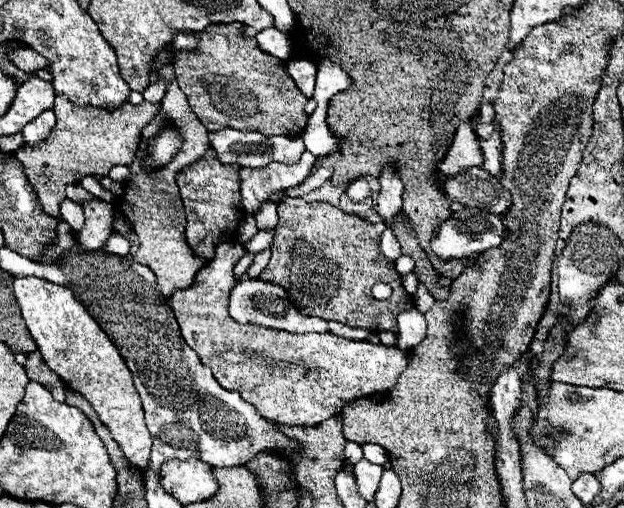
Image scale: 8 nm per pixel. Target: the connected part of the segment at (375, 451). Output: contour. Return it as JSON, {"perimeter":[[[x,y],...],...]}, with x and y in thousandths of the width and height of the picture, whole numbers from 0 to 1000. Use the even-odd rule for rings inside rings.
{"perimeter":[[[591,872],[591,876],[582,876],[582,900],[585,900],[588,907],[607,911],[607,915],[617,915],[617,911],[623,907],[623,900],[620,900],[620,888],[617,888],[614,880],[607,880],[607,876],[598,876],[598,872]]]}

